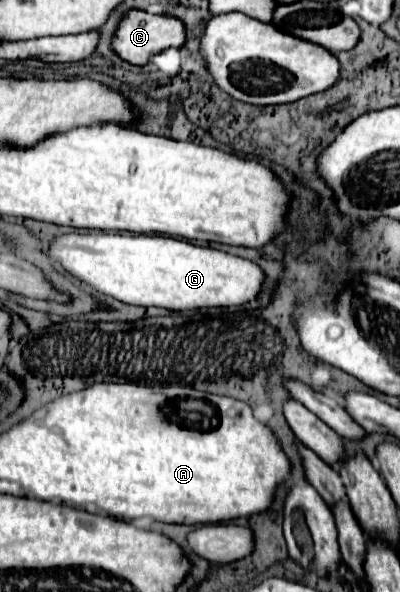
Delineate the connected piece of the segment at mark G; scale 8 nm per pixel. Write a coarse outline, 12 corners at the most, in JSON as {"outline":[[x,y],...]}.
{"outline":[[65,234],[47,254],[125,304],[257,300],[251,260],[157,234]]}

